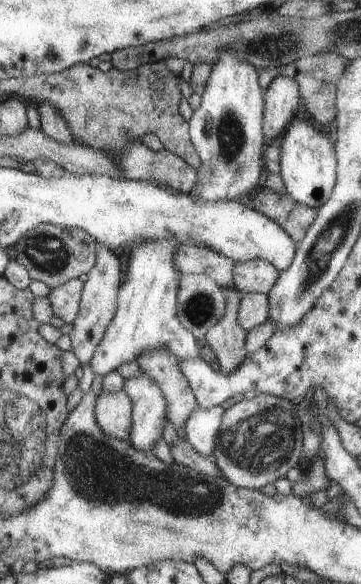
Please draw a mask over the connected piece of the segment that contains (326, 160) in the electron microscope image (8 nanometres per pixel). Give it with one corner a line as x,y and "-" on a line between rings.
295,116
288,129
279,138
280,150
280,174
286,186
286,192
296,203
309,208
319,208
332,196
333,187
336,185
338,170
338,158
336,150
329,138
319,132
311,122
301,120

